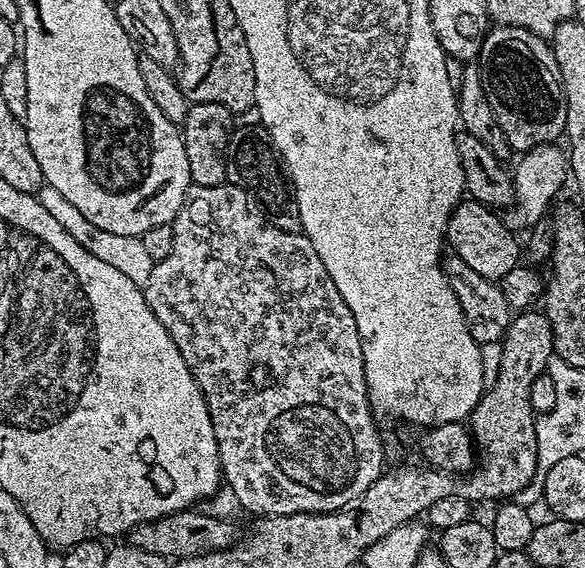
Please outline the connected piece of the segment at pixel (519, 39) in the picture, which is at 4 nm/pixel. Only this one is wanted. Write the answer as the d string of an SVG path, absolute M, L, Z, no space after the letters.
M515 25L494 27L487 32L476 61L480 66L482 81L486 84L488 103L492 103L492 111L496 111L496 119L511 150L523 155L530 149L557 142L565 134L566 100L562 90L562 76L558 73L554 50L548 44L547 38L538 37L532 31Z

